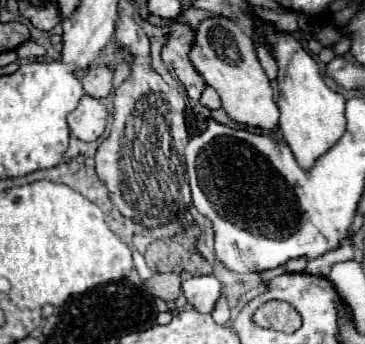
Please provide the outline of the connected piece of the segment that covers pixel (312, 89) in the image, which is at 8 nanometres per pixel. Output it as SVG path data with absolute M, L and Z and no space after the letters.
M254 16L254 40L256 44L268 46L278 62L278 78L276 78L280 90L276 102L280 108L278 126L284 134L284 140L292 148L298 164L302 168L310 168L318 156L322 156L342 138L346 130L346 118L344 118L346 98L340 92L334 92L326 86L316 58L294 34L282 32L276 28L274 22L266 22Z

